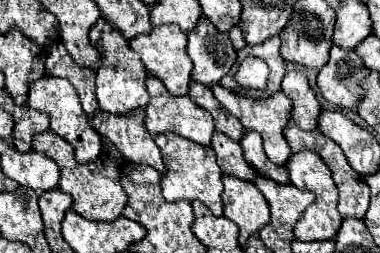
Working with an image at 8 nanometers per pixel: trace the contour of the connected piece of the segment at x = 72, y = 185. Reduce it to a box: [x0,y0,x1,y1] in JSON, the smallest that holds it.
[32,130,126,222]

